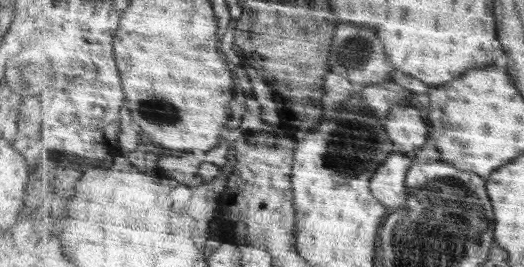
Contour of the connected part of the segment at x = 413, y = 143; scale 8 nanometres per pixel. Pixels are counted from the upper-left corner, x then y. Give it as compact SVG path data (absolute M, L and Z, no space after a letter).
M394 107L388 119L388 133L396 144L396 151L416 151L428 143L430 129L424 121L424 115L416 107Z

